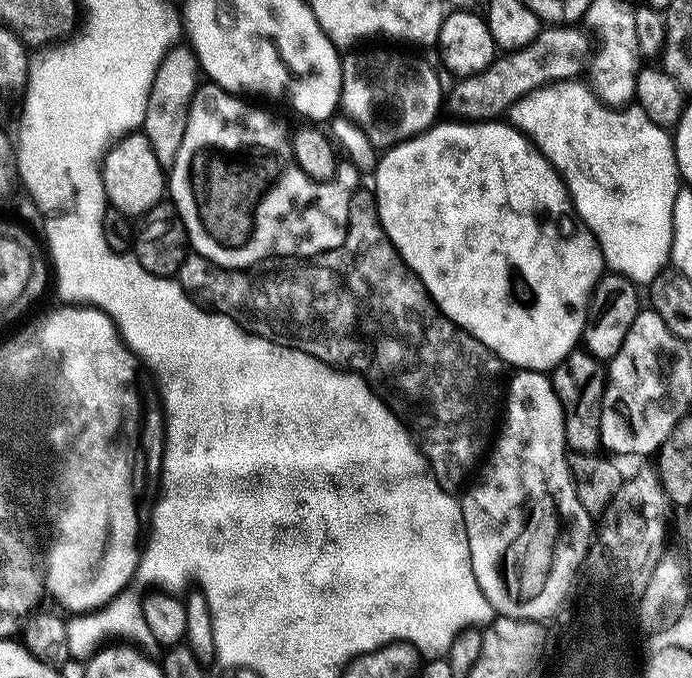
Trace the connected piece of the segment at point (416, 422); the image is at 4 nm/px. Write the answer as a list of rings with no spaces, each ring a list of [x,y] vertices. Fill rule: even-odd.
[[[357,187],[353,191],[348,211],[348,233],[342,246],[331,248],[311,263],[297,264],[300,264],[297,268],[260,272],[264,270],[220,268],[205,256],[190,254],[182,262],[178,279],[190,299],[201,308],[229,316],[269,340],[301,348],[306,354],[333,366],[352,366],[356,360],[355,371],[367,377],[373,385],[381,384],[388,391],[388,407],[407,422],[422,441],[422,451],[428,457],[432,475],[442,490],[459,493],[469,483],[468,475],[472,471],[475,473],[485,459],[498,428],[498,417],[502,412],[500,357],[440,313],[420,279],[409,270],[384,233],[375,195],[369,189],[367,192]]]

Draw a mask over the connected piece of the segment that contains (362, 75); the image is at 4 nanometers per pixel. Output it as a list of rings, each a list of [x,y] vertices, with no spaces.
[[[388,48],[356,51],[349,51],[340,61],[340,103],[343,115],[353,120],[377,149],[387,150],[403,140],[411,140],[437,123],[436,115],[442,112],[440,76],[426,61]]]

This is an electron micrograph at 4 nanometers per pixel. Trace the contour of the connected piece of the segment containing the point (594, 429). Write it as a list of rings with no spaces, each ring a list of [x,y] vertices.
[[[574,350],[555,368],[550,379],[564,411],[564,438],[572,452],[596,452],[601,447],[600,414],[604,403],[606,368],[586,350]]]

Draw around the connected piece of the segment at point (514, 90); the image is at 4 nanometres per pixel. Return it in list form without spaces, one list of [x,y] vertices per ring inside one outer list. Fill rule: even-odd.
[[[576,26],[545,27],[530,46],[501,55],[478,74],[459,77],[456,85],[446,92],[446,112],[452,115],[449,117],[460,122],[496,122],[514,106],[518,98],[533,89],[557,80],[579,77],[590,60],[590,40],[578,29]]]

